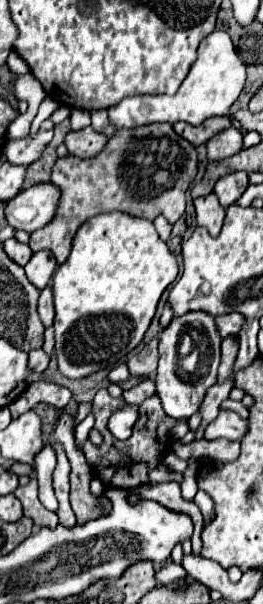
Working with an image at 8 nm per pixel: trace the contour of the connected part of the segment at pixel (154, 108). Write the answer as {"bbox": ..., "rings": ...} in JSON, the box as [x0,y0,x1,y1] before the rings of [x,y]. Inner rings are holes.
{"bbox":[109,30,245,128],"rings":[[[225,30],[211,32],[199,46],[197,60],[193,62],[187,78],[173,96],[167,94],[145,94],[121,100],[117,106],[109,108],[109,120],[115,128],[137,128],[145,124],[175,124],[179,120],[199,126],[203,120],[213,116],[225,116],[229,106],[237,100],[245,84],[245,64],[235,52],[235,46]]]}

